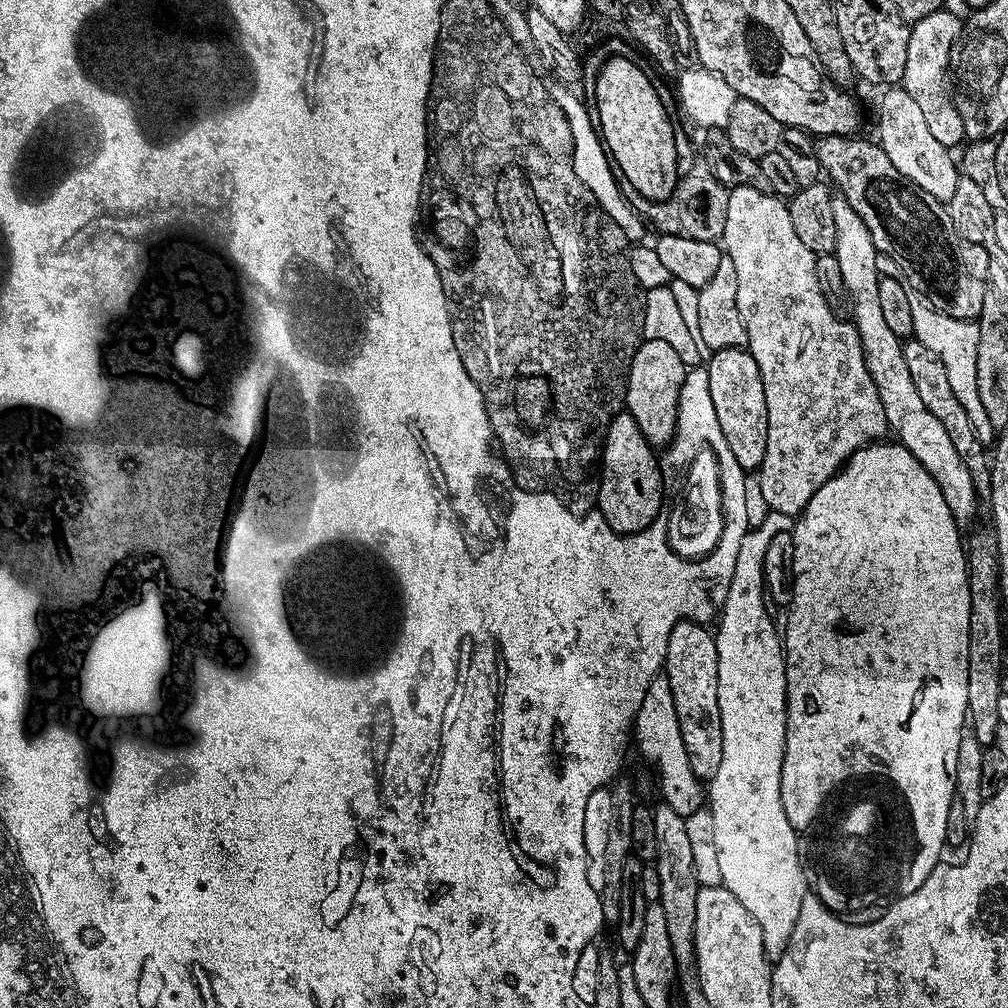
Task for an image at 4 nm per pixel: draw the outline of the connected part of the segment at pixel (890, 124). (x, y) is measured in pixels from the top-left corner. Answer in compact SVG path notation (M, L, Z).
M894 86L887 89L880 100L878 108L878 142L886 153L894 168L909 183L917 188L925 190L931 197L938 198L941 203L946 204L954 196L960 170L951 157L951 151L946 149L934 134L927 129L926 118L919 109L918 102L910 97L908 91L903 87Z

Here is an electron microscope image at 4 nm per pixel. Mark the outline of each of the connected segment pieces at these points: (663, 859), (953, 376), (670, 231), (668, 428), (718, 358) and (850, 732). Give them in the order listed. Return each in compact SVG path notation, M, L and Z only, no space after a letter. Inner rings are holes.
M661 803L659 807L660 809L657 807L652 814L656 843L656 888L660 891L658 901L666 914L667 933L670 936L670 946L673 947L676 967L681 973L691 973L696 962L694 910L698 910L698 894L702 886L698 882L698 874L694 874L694 853L690 847L684 817L674 814L668 804Z
M908 288L908 297L910 298L910 314L914 318L912 336L920 340L922 346L938 354L938 358L942 360L942 366L946 366L946 378L950 378L950 390L954 390L954 398L958 398L958 402L962 402L962 406L966 408L966 415L969 416L981 441L988 442L988 439L991 441L994 429L990 420L986 418L982 400L978 398L976 358L978 356L979 323L974 320L950 318L942 314L928 302L923 293L913 288Z
M608 152L608 165L612 176L619 186L625 200L631 205L633 211L654 223L656 232L661 235L695 238L699 241L719 241L723 235L726 224L726 206L728 205L729 189L714 178L709 162L703 155L696 155L688 170L677 179L675 190L665 200L650 200L643 198L642 194L626 179L623 164L616 161L616 156Z
M657 339L641 341L628 370L625 409L638 424L653 447L665 447L676 430L677 400L687 372L686 365L666 342Z
M747 347L718 350L711 353L707 360L710 399L714 402L714 414L718 414L718 426L722 426L722 438L726 438L726 446L730 446L738 466L746 470L759 469L766 454L768 415L766 390L762 390L762 374L758 370L758 362L754 362Z
M877 442L867 444L865 448L859 448L854 455L845 462L844 467L839 472L834 473L829 480L821 486L810 498L810 502L801 515L795 517L791 534L794 554L792 555L792 571L790 573L790 583L792 585L792 598L786 605L788 611L788 625L782 628L782 643L784 646L784 665L786 666L786 746L784 747L784 757L782 758L782 782L780 783L781 792L786 794L782 802L782 810L786 810L786 818L790 821L790 826L797 830L811 829L814 823L812 812L816 812L816 804L820 804L820 796L824 796L828 784L833 784L835 780L840 780L840 776L848 776L848 772L864 772L872 768L882 770L896 776L900 780L900 785L904 792L908 792L908 800L912 800L912 812L916 812L916 832L920 832L920 856L914 857L914 866L910 866L904 873L900 883L906 891L913 892L930 878L930 874L941 863L943 852L946 852L946 818L949 817L950 806L956 794L956 767L958 766L958 742L964 737L966 731L966 717L968 714L968 703L966 702L966 674L970 671L970 586L968 585L968 558L966 555L966 544L960 540L961 525L950 514L950 506L946 506L946 498L942 498L942 490L938 490L938 484L926 474L922 462L910 454L903 444L899 442Z

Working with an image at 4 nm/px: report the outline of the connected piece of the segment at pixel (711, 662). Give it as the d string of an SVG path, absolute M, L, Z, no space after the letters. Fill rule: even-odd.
M680 620L676 623L674 630L668 632L666 654L662 657L662 672L663 675L667 676L670 682L670 690L674 694L674 706L678 714L678 726L682 730L682 742L686 742L686 758L690 762L690 770L694 770L694 774L701 782L711 782L714 774L718 774L718 765L722 763L722 722L718 714L718 650L716 649L716 638L709 629L707 632L703 626L703 623L695 620Z

